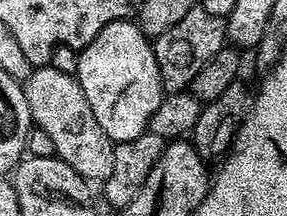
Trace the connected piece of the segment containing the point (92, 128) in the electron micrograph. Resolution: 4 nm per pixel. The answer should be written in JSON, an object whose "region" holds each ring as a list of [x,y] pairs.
{"region":[[[51,66],[34,67],[29,79],[24,81],[25,97],[29,107],[29,118],[53,143],[52,151],[67,162],[87,182],[104,182],[111,174],[113,165],[113,141],[103,134],[103,126],[95,122],[87,94],[79,86],[76,75],[68,76],[63,70]]]}

